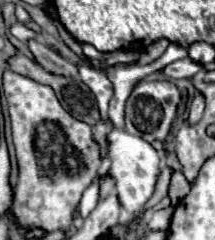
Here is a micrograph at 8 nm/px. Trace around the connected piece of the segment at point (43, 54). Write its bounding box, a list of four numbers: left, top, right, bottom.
[28,40,78,78]

